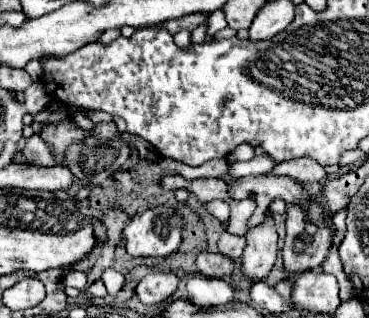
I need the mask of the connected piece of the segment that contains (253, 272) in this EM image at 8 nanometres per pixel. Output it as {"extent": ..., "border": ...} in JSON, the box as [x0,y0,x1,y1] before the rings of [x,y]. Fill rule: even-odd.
{"extent":[243,211,277,281],"border":[[[267,211],[263,223],[247,231],[247,247],[243,251],[243,273],[253,281],[267,277],[277,255],[277,225],[273,213]]]}

